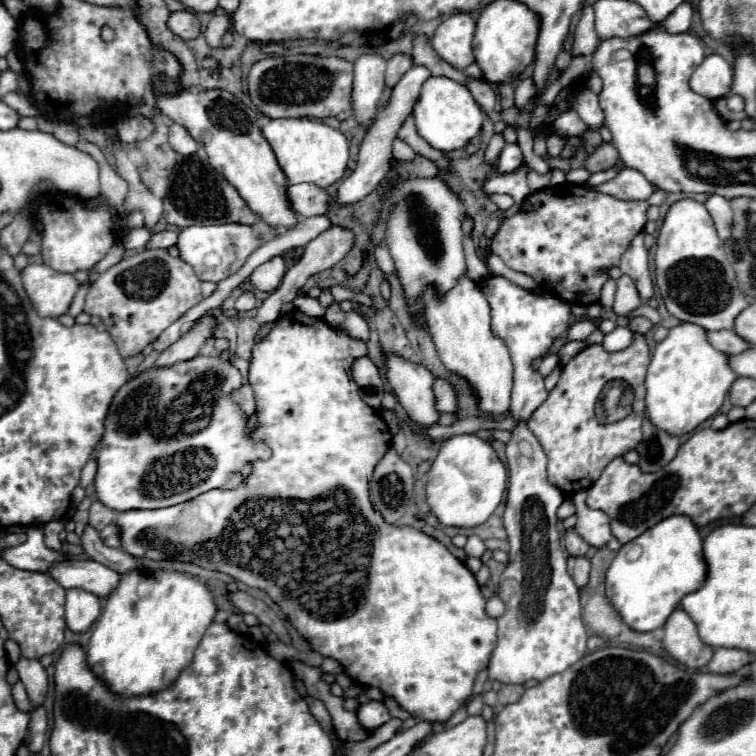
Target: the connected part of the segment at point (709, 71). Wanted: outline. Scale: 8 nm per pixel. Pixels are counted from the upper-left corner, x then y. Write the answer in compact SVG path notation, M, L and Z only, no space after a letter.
M711 54L703 60L703 64L691 76L691 90L709 98L717 100L727 96L733 82L733 68L731 64L721 58L719 54Z

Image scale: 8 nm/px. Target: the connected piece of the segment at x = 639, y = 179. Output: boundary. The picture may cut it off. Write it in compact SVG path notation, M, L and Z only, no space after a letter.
M623 168L611 182L597 186L597 190L621 200L647 200L655 192L653 184L633 168Z

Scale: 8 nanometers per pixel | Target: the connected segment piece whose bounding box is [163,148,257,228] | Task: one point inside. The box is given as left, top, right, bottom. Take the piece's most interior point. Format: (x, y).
(197, 194)

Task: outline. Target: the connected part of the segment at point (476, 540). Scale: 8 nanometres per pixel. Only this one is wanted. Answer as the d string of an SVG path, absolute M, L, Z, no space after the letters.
M471 534L463 550L465 550L469 556L477 556L477 558L481 558L481 556L483 556L483 552L485 552L487 548L485 548L485 544L483 544L483 540L481 540L479 536Z

